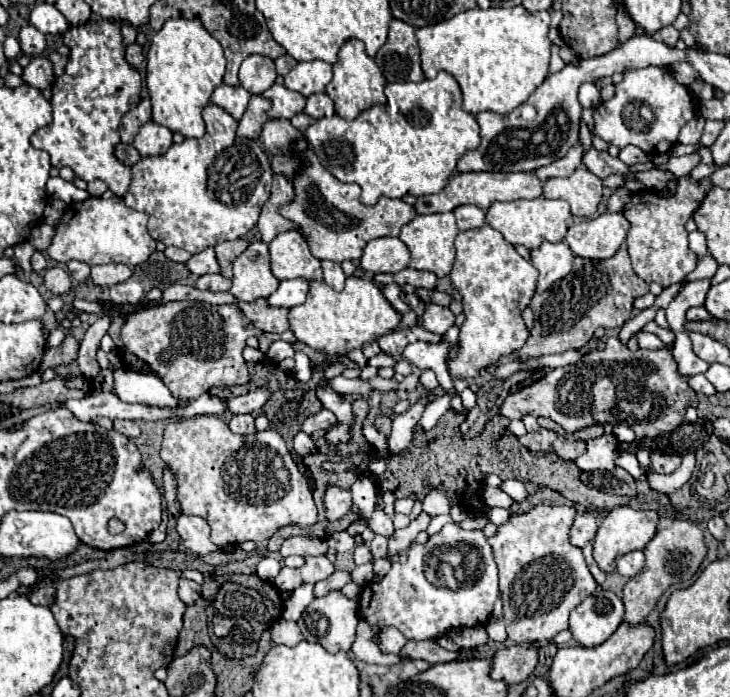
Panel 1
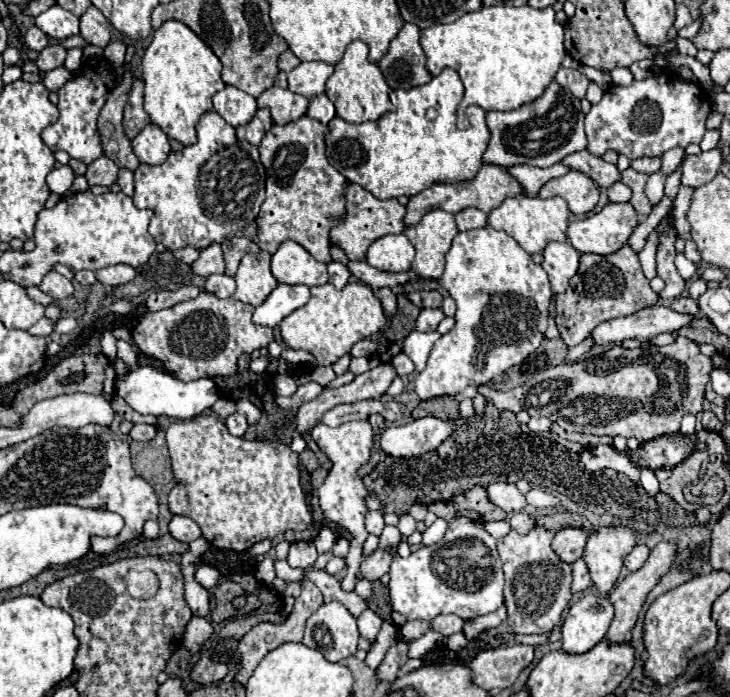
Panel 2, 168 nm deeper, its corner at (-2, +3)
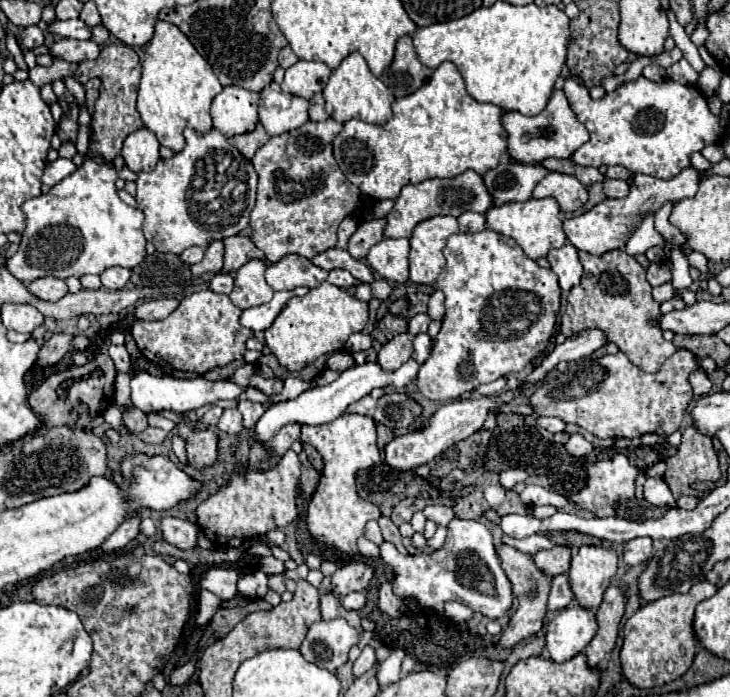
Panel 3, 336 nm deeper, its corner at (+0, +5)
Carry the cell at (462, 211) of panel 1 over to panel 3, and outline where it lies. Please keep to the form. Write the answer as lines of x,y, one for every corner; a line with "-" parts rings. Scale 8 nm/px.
466,211
464,215
460,215
458,223
460,223
462,233
476,233
476,231
486,229
486,217
482,213
474,213
474,211

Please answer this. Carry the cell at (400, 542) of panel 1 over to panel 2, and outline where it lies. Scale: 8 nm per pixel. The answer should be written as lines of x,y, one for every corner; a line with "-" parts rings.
376,549
368,559
362,561
360,565
360,571
358,571
358,577
366,577
370,581
376,581
380,579
384,573
388,573
390,569
390,563
392,563
392,553
388,549

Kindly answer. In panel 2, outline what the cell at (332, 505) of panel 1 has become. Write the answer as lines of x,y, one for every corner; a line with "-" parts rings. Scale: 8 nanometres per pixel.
350,421
342,423
340,427
314,427
312,437
318,443
318,447
328,455
328,459
334,463
328,477
324,483
318,487
318,499
320,499
320,509
326,517
328,523
336,523
338,527
346,529
352,539
350,539
350,553
346,557
346,577
342,579
342,589
344,591
354,591
356,585
356,573
362,563
362,545
368,537
368,531
364,527
364,515
366,515
366,487
362,479
356,475
356,471
370,459
370,449
372,449
372,427
368,421

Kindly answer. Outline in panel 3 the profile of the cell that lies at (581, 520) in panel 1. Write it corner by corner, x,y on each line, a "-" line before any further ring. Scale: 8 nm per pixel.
556,545
550,551
538,551
534,555
534,565
548,577
556,577
560,573
566,573
570,569
570,559
572,559
572,551
570,547
562,547

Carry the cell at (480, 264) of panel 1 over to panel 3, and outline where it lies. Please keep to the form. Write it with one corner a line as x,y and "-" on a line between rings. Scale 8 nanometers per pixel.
484,229
480,233
450,235
444,247
446,267
436,279
436,289
446,295
446,315
442,329
432,341
432,353
422,363
418,373
418,391
434,401
458,399
464,391
470,393
482,383
496,381
502,375
522,371
526,363
536,359
550,343
560,311
560,285
552,269
540,267
526,257
522,247
502,233

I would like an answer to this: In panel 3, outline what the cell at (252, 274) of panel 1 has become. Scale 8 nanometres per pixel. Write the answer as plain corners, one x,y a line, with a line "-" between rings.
252,259
250,263
246,263
236,271
234,291
230,293
230,299
236,307
250,309
250,307
264,305
272,299
274,289
266,283
264,271
266,267
258,259

